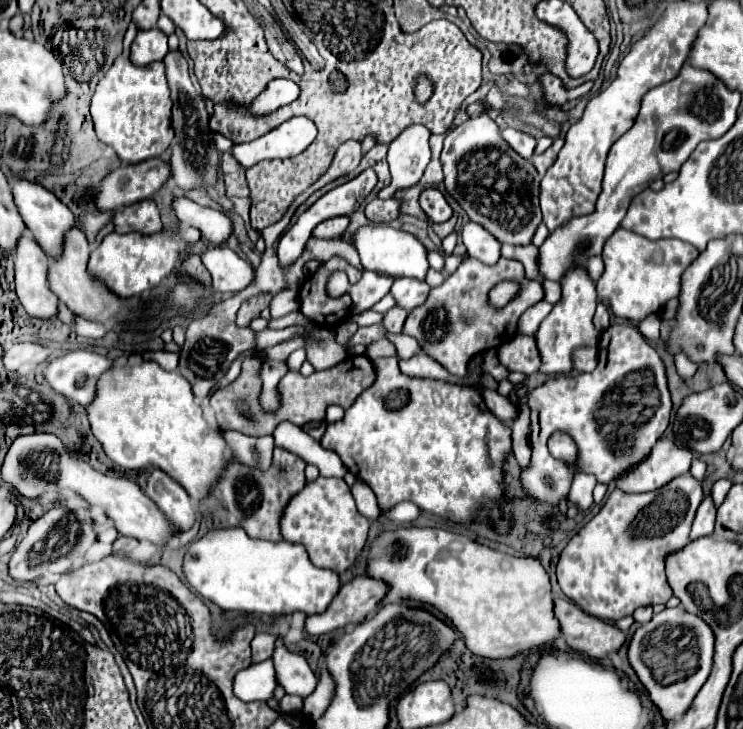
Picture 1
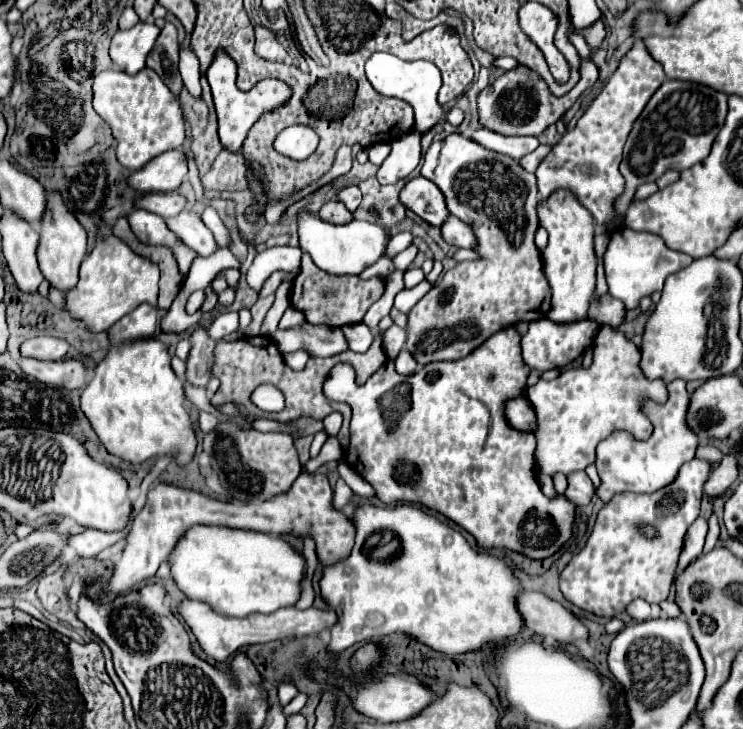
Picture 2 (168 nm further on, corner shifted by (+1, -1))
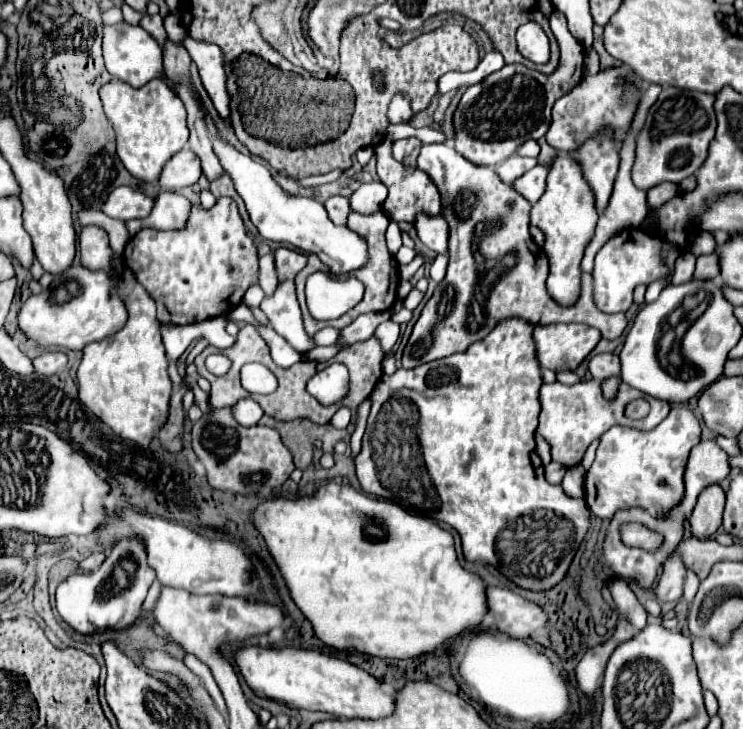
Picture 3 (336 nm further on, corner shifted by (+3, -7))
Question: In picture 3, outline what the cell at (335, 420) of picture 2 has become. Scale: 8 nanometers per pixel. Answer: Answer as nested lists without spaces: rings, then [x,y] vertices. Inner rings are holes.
[[[343,406],[343,408],[339,408],[337,410],[337,414],[333,416],[333,420],[331,420],[331,424],[335,426],[335,428],[347,428],[349,426],[349,422],[351,422],[351,410],[347,408],[347,406]]]

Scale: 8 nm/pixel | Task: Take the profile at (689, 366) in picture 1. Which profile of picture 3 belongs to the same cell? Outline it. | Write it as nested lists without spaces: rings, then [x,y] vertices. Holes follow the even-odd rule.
[[[677,406],[653,430],[641,432],[627,426],[613,426],[601,436],[595,462],[585,476],[585,502],[603,520],[611,520],[617,510],[643,508],[653,518],[673,510],[685,494],[685,466],[693,446],[701,442],[701,426],[691,410]]]

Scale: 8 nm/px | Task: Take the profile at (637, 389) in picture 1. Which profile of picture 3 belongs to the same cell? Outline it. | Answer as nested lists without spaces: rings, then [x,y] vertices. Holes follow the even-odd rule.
[[[597,354],[589,360],[589,372],[593,374],[591,382],[581,382],[575,386],[565,386],[561,382],[553,382],[553,384],[543,384],[541,386],[541,416],[539,416],[539,428],[537,434],[543,436],[547,440],[547,444],[551,446],[551,458],[567,468],[577,466],[587,450],[587,446],[599,438],[603,432],[607,432],[611,426],[635,426],[639,430],[651,430],[655,428],[659,422],[663,422],[663,418],[669,414],[669,404],[657,398],[651,398],[639,390],[631,390],[629,386],[619,386],[619,394],[613,402],[605,400],[601,394],[601,386],[599,382],[609,378],[609,376],[619,376],[619,356],[617,354]],[[637,398],[645,398],[651,404],[649,414],[643,420],[629,420],[625,416],[625,406],[629,400],[637,400]]]

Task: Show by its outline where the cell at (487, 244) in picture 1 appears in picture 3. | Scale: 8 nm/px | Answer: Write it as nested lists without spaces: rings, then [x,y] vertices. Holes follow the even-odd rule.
[[[417,212],[415,230],[419,240],[437,254],[447,254],[447,222],[443,216],[429,216],[425,212]]]

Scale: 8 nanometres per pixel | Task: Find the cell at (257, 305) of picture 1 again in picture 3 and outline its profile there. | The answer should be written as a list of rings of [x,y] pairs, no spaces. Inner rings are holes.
[[[277,248],[275,250],[275,266],[279,280],[283,278],[295,278],[299,270],[303,270],[307,264],[307,254],[299,250],[289,250],[289,248]]]

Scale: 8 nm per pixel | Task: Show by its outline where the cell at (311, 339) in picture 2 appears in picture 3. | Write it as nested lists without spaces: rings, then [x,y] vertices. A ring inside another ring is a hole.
[[[281,280],[271,296],[265,296],[259,304],[261,312],[269,318],[269,324],[299,352],[305,354],[315,348],[309,334],[305,334],[299,302],[295,296],[295,282]]]

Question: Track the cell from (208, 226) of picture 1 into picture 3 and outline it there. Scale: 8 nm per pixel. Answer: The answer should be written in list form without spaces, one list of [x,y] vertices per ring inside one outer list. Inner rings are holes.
[[[119,186],[109,194],[101,210],[109,218],[131,220],[131,218],[145,218],[151,212],[151,206],[153,206],[153,198],[145,196],[139,190],[133,190],[131,186]]]

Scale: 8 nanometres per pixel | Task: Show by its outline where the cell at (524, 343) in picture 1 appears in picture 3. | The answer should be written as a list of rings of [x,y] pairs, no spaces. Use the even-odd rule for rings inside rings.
[[[549,324],[549,326],[535,326],[533,338],[537,342],[537,358],[541,368],[551,368],[555,372],[561,370],[573,372],[597,346],[597,342],[601,340],[601,332],[587,324]]]

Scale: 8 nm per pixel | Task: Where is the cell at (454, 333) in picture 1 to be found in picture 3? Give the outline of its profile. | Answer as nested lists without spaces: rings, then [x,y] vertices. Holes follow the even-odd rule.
[[[447,142],[423,144],[417,166],[431,176],[443,198],[441,216],[449,224],[449,264],[445,280],[437,284],[413,326],[411,338],[403,350],[403,368],[415,368],[463,352],[469,344],[485,338],[499,320],[509,316],[519,316],[531,324],[581,322],[597,328],[607,340],[623,334],[627,326],[623,312],[603,314],[595,310],[589,272],[581,276],[581,294],[573,306],[561,306],[549,296],[545,286],[549,262],[545,252],[529,236],[531,204],[519,198],[509,184],[499,182],[493,168],[471,166],[471,162],[465,162]],[[507,254],[515,254],[515,262],[497,262]],[[477,258],[485,258],[485,266],[479,266],[481,260]]]

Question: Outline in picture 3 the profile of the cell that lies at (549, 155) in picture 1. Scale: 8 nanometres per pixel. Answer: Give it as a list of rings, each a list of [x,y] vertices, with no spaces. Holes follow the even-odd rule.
[[[509,156],[501,166],[495,168],[497,176],[501,178],[501,182],[513,182],[515,178],[519,178],[519,174],[525,174],[527,170],[531,170],[537,164],[535,158],[521,158],[521,156]]]

